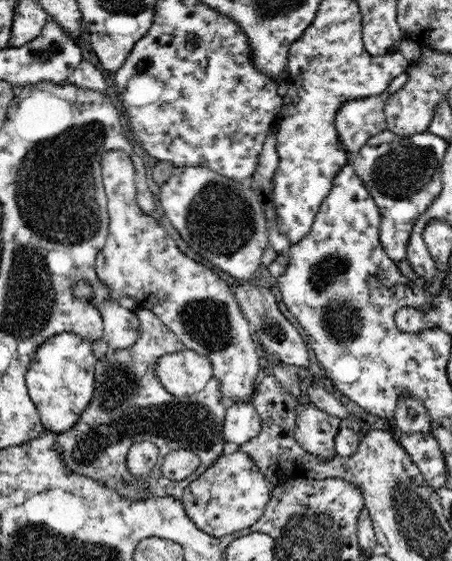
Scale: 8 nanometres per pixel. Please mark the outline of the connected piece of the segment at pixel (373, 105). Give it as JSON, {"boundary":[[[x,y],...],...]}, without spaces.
{"boundary":[[[407,73],[392,79],[389,87],[375,97],[357,98],[346,102],[336,114],[336,125],[341,141],[349,153],[358,152],[369,138],[380,134],[387,128],[384,114],[387,98],[400,90],[409,80]]]}

